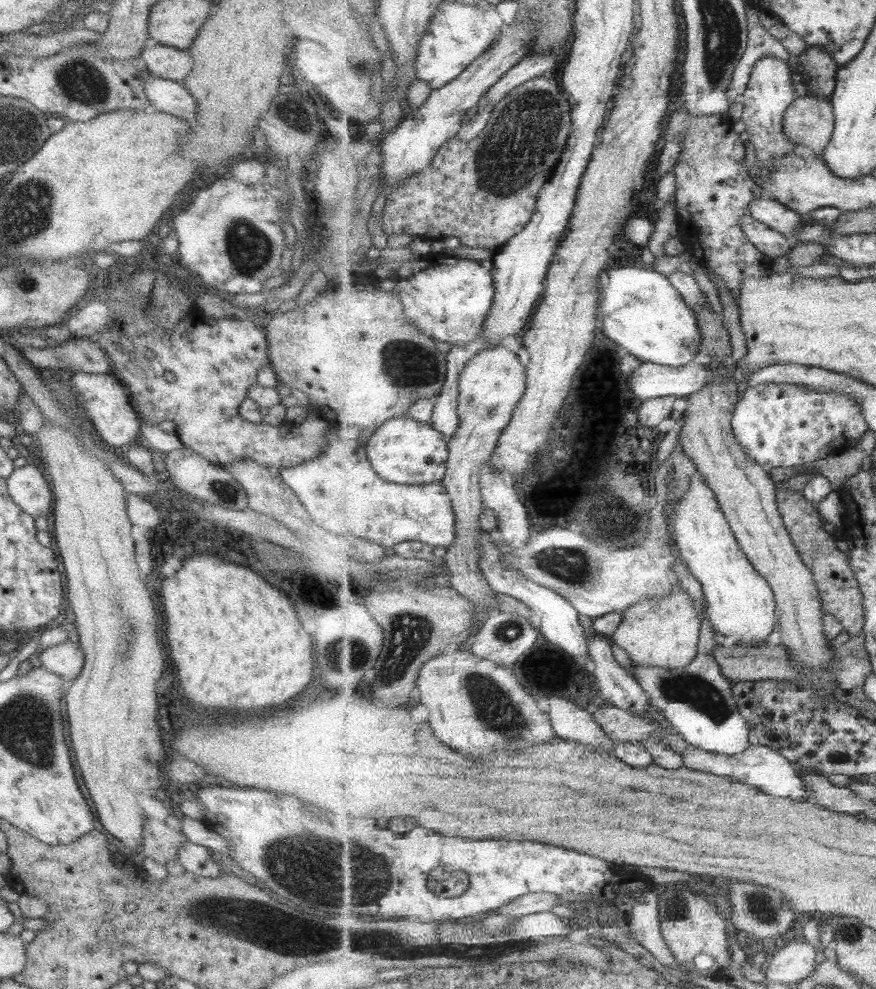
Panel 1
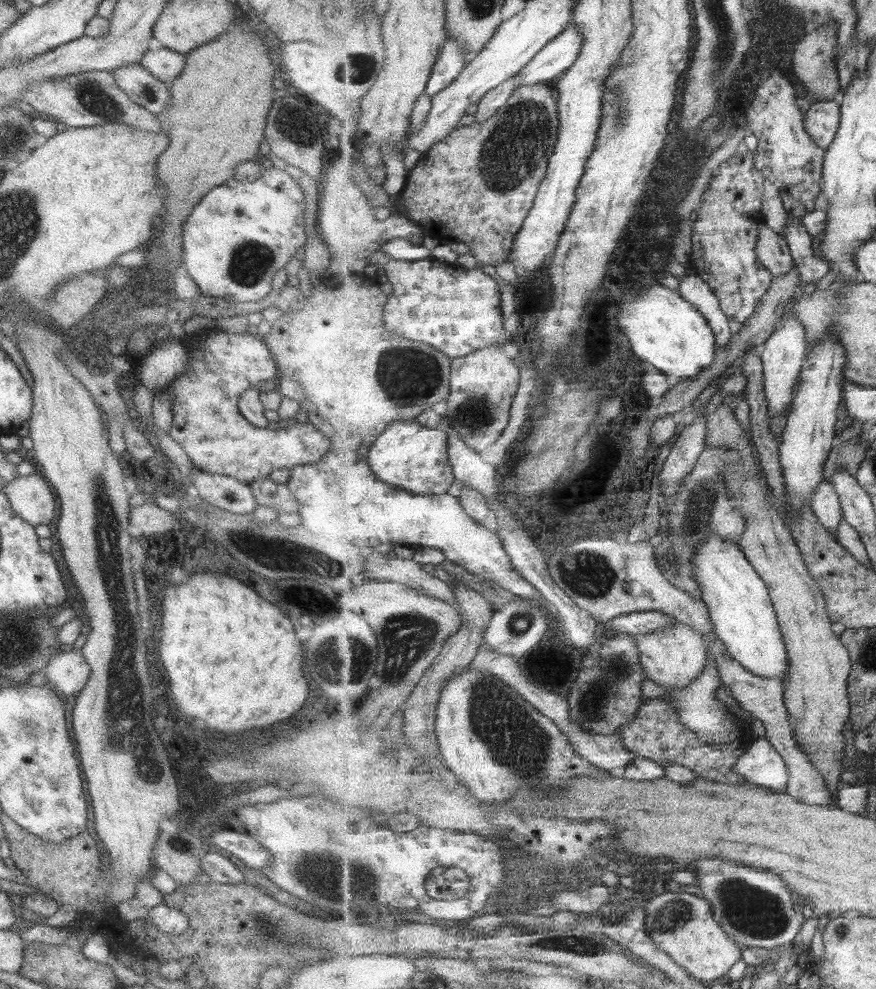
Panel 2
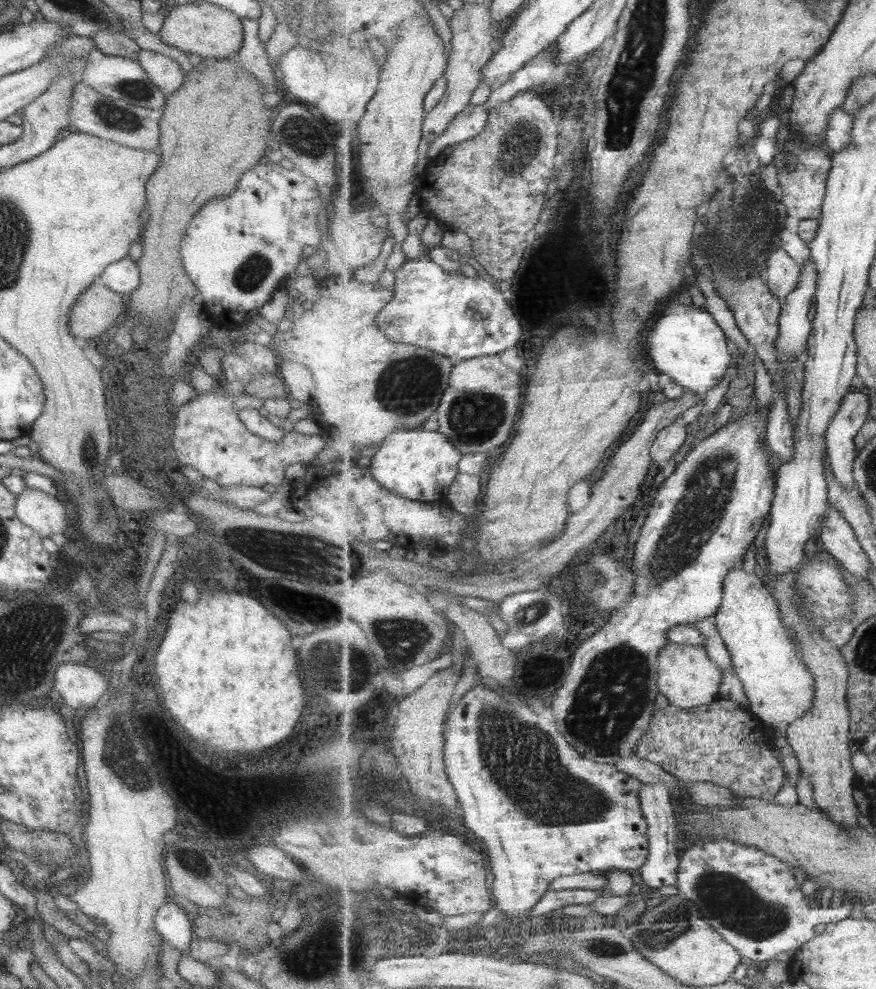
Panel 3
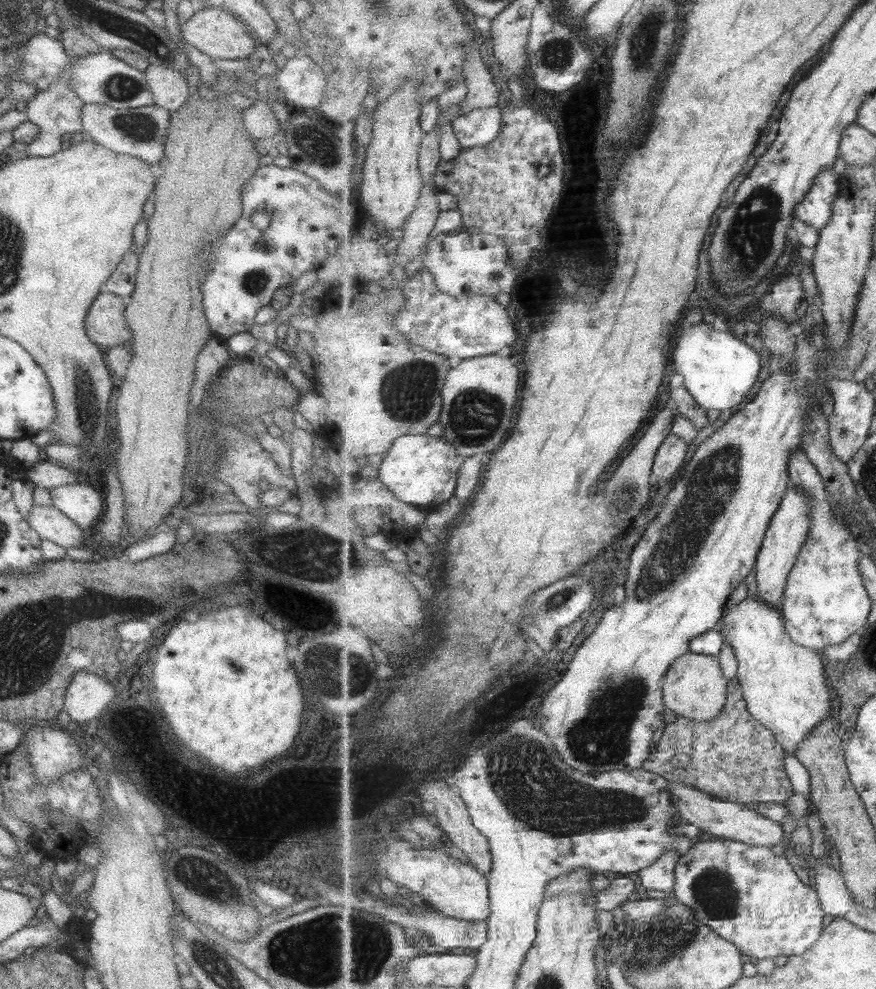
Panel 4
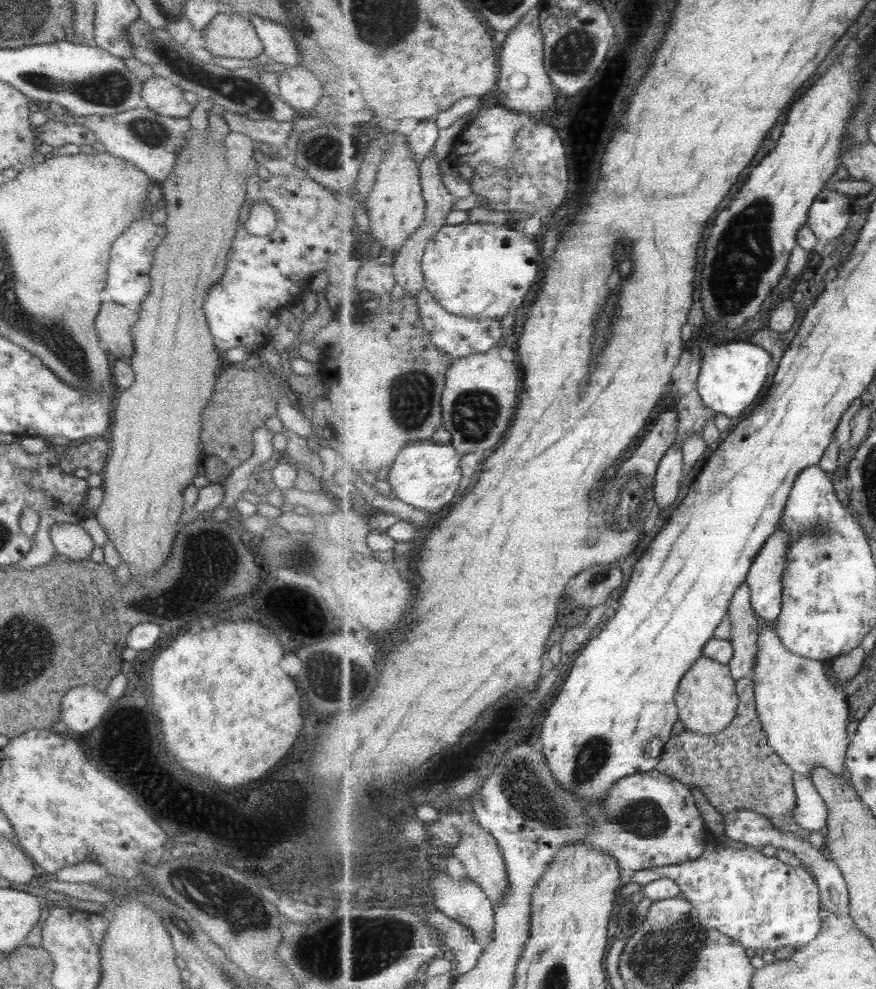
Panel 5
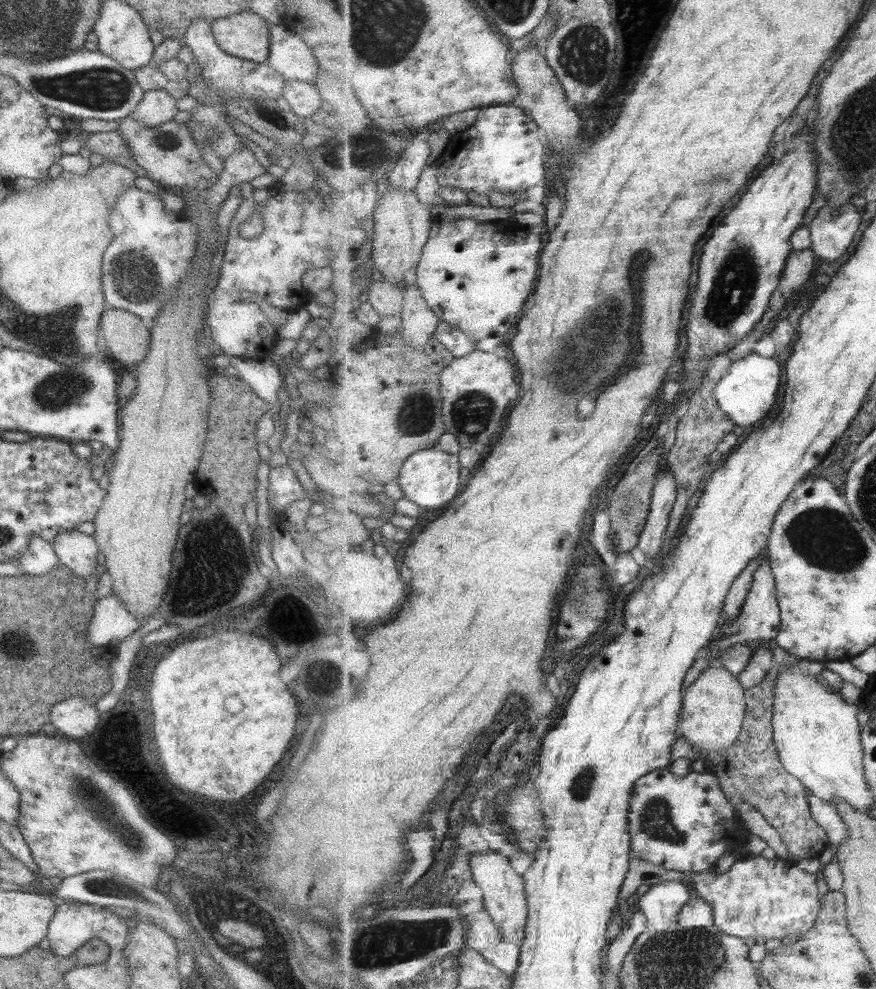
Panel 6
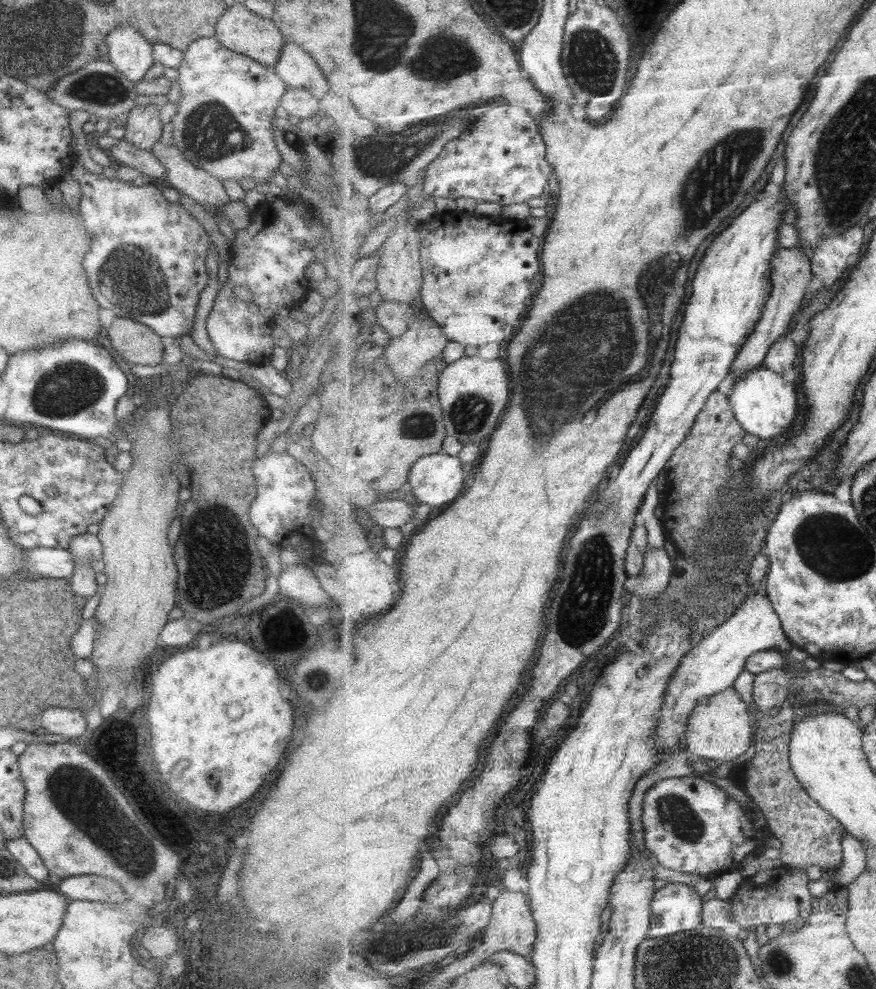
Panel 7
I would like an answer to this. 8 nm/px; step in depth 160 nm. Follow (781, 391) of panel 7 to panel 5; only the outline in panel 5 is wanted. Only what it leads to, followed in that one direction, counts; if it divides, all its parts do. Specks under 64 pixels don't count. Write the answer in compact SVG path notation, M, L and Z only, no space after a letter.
M749 342L713 345L710 350L710 354L701 350L700 370L695 382L698 393L713 412L724 414L729 419L737 418L755 404L759 392L763 390L769 376L767 370L772 359L771 354L761 346Z

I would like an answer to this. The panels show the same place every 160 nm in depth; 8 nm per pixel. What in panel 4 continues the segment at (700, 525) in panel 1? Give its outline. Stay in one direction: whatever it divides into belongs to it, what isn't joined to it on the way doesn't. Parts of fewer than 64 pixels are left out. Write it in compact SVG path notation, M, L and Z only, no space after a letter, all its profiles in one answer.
M759 595L754 598L745 597L728 608L720 622L718 629L733 648L738 661L735 677L744 690L749 713L776 734L776 739L786 751L795 755L799 743L805 740L823 719L828 719L835 711L834 695L828 685L821 653L795 642L786 629L780 606L765 602Z

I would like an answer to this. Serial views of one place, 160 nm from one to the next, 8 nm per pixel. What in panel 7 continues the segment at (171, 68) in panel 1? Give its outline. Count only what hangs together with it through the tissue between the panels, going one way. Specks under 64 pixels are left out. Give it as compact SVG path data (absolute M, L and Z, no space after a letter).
M154 104L136 105L126 113L124 139L134 148L149 150L161 136L162 122L159 106Z

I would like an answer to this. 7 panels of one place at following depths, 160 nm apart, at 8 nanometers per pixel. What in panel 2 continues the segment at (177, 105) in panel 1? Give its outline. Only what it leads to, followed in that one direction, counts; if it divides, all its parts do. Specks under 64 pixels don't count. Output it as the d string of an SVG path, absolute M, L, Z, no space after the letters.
M139 63L126 64L121 68L111 69L115 86L123 90L133 102L146 108L151 114L159 114L168 105L169 85L159 82Z

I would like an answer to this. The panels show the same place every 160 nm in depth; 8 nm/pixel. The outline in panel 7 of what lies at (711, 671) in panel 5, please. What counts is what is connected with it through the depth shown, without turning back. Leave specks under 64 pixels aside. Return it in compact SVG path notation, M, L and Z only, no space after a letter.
M733 686L710 697L702 698L689 716L686 726L688 750L693 755L709 758L716 763L741 763L752 752L753 718L749 707Z

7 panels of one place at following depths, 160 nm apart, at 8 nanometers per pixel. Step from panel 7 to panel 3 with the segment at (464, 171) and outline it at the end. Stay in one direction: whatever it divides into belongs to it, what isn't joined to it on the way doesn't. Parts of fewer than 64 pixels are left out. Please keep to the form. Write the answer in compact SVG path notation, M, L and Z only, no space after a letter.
M467 105L459 114L454 116L449 126L440 134L440 137L429 144L427 156L429 159L436 158L447 147L458 142L476 137L488 125L490 109L486 106Z

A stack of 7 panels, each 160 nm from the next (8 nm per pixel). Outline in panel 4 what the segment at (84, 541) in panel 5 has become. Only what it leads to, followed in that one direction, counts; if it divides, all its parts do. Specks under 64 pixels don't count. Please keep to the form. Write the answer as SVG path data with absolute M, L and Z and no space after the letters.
M33 505L24 520L37 533L39 540L50 540L63 548L68 546L79 548L84 545L83 538L87 532L82 531L52 505Z

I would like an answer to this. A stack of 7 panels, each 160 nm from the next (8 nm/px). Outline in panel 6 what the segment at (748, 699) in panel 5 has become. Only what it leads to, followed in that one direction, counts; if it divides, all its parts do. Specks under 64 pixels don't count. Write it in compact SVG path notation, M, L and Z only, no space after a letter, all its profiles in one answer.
M773 647L774 659L772 660L772 668L763 677L763 680L757 686L746 689L747 714L743 721L742 733L740 737L732 744L732 747L720 751L701 751L693 747L694 751L700 752L700 760L705 764L705 772L711 773L721 785L725 796L734 808L739 808L739 804L743 802L753 806L781 836L784 844L787 846L788 855L792 856L791 861L795 863L805 858L817 858L823 850L831 847L828 834L824 828L821 828L817 821L813 818L812 810L809 806L808 794L809 790L794 774L791 774L780 759L780 751L774 742L774 726L772 723L774 709L774 692L777 677L780 668L783 665L792 665L799 658L789 654L784 648Z

